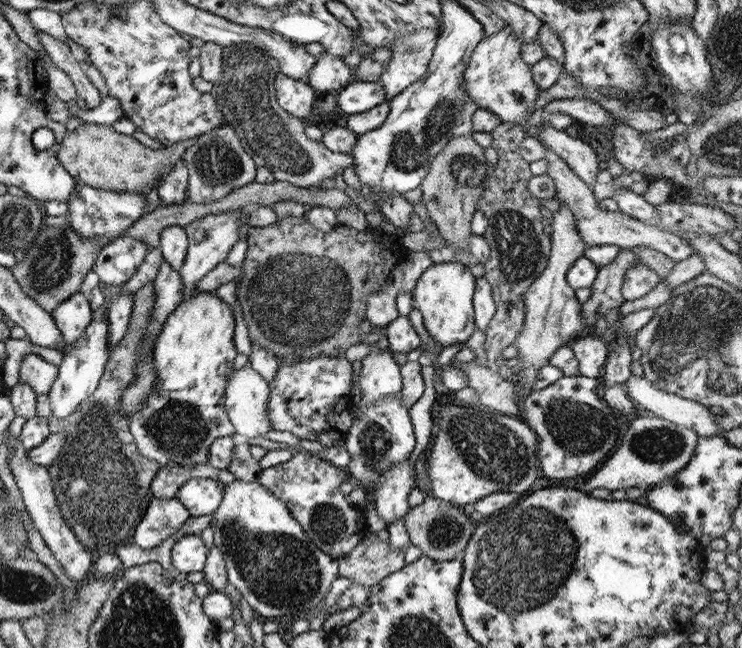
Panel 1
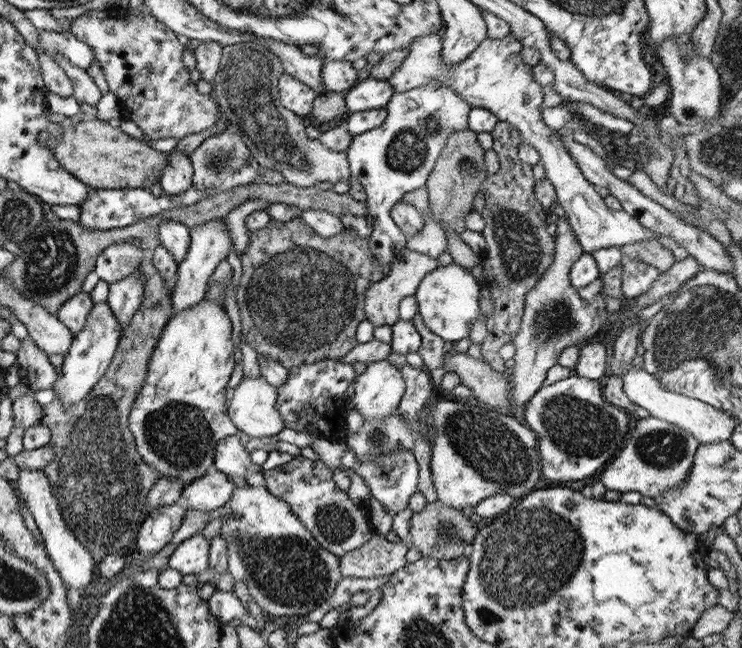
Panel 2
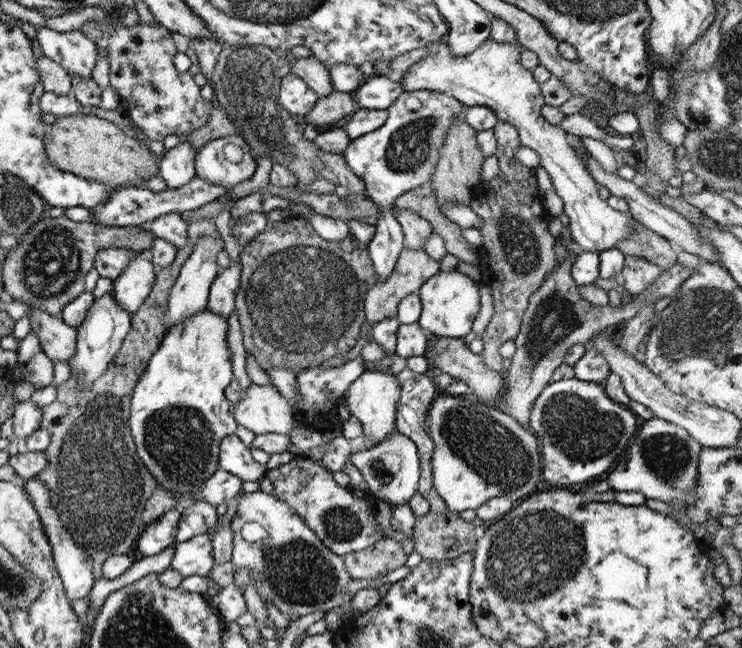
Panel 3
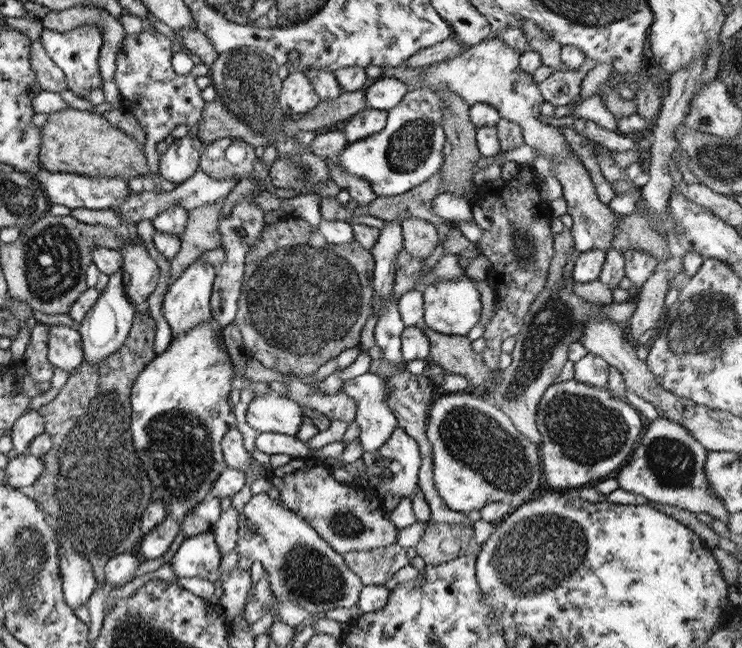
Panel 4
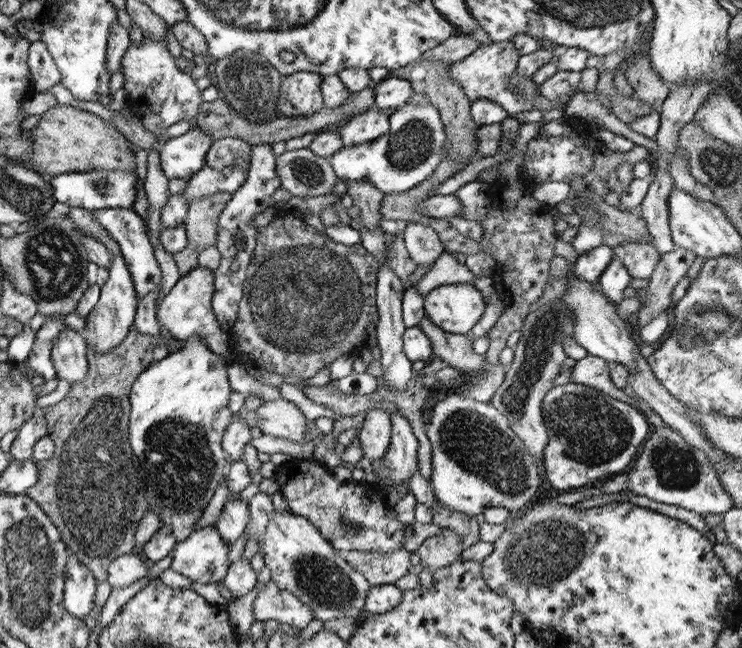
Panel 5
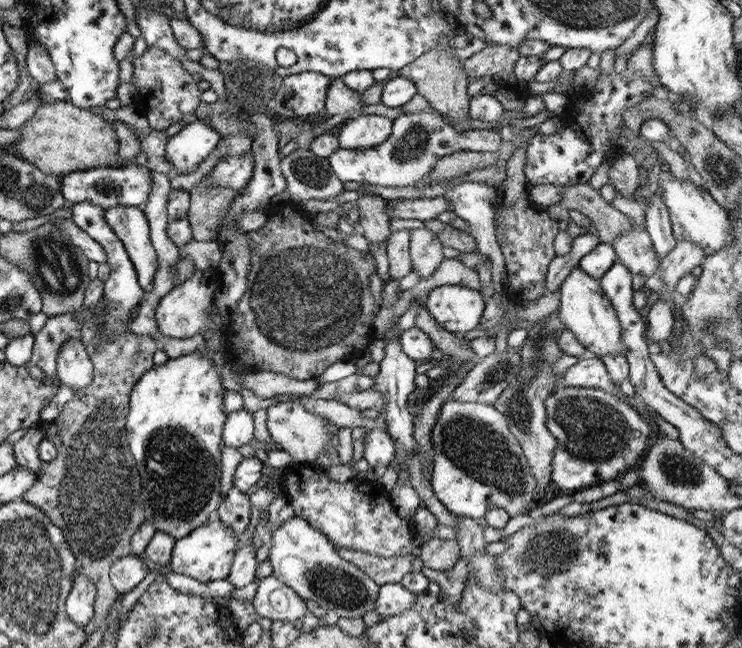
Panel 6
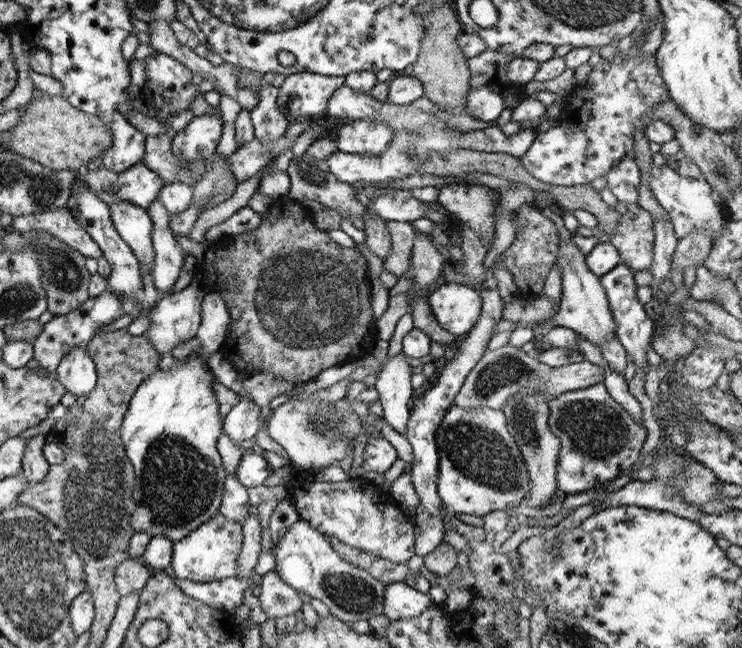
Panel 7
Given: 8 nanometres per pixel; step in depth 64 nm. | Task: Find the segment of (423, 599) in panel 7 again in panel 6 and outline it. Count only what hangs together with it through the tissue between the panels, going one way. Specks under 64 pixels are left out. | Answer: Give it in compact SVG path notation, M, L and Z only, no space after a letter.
M401 584L379 585L374 600L374 609L381 617L393 616L412 607L414 594Z

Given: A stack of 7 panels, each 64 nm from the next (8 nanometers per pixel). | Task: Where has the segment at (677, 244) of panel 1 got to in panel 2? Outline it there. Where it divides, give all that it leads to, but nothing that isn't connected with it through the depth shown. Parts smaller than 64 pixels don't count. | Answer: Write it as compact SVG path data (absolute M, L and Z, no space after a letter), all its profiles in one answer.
M427 34L421 38L413 38L406 46L408 53L398 67L387 78L393 93L407 92L419 86L447 86L459 98L465 100L470 107L489 110L501 122L508 122L521 135L522 142L531 145L539 154L539 164L544 168L546 179L554 186L556 202L563 209L573 236L584 251L590 252L607 247L626 247L657 241L666 248L675 261L689 256L688 251L677 246L671 238L657 236L639 224L622 209L612 210L605 207L603 197L596 191L577 165L571 160L567 151L560 143L563 130L552 130L547 127L539 114L543 102L542 87L532 79L530 66L520 57L522 44L510 35L499 40L485 39L461 62L448 66L440 59L440 34Z

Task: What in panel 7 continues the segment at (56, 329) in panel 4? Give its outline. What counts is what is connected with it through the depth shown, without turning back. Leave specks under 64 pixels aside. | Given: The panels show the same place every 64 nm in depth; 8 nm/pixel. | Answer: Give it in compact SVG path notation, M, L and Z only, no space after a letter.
M81 347L67 351L53 375L67 392L75 396L87 394L97 380L93 361L86 349Z

